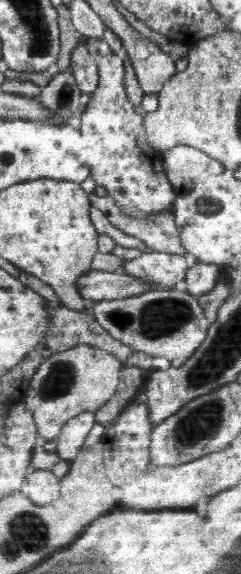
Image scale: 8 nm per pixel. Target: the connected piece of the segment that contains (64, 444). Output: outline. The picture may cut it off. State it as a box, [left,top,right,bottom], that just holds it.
[55,411,97,461]

